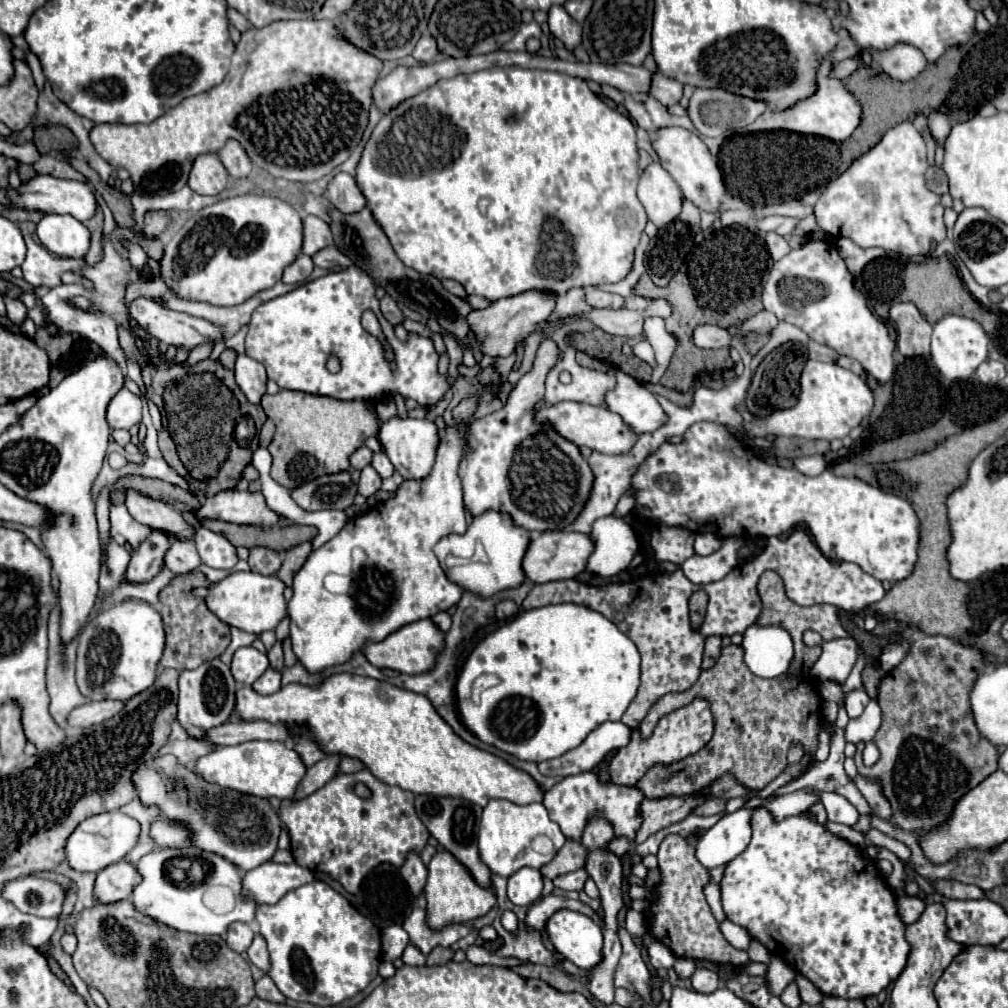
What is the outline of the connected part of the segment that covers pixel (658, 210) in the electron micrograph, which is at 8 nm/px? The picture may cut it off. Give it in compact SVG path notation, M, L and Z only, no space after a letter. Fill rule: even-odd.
M651 163L645 167L645 171L639 177L637 195L647 211L647 217L657 227L667 225L681 211L681 189L659 163Z

